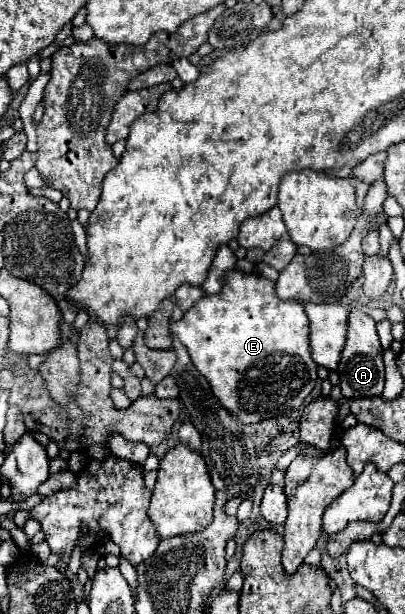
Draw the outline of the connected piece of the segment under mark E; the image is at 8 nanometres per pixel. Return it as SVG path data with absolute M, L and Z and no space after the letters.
M228 271L220 293L206 295L198 307L192 307L172 325L180 343L188 349L194 367L206 377L220 405L242 423L260 423L286 415L304 405L318 377L316 363L308 347L308 317L300 301L284 301L276 295L274 283L256 273Z

